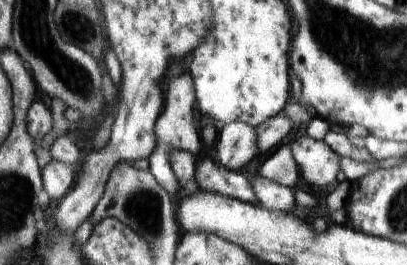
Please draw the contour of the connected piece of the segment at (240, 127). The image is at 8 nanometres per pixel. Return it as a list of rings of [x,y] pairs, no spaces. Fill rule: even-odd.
[[[238,122],[224,125],[210,155],[217,163],[237,171],[260,152],[256,127]]]

